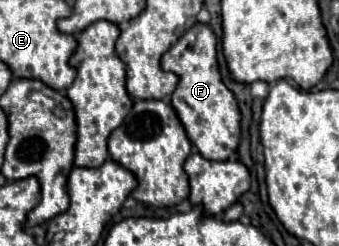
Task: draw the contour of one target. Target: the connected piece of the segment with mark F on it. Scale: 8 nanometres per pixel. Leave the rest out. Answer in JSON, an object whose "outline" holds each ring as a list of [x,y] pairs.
{"outline":[[[196,23],[188,29],[162,57],[162,69],[178,73],[180,81],[172,93],[172,107],[176,109],[192,145],[206,157],[214,161],[226,161],[232,157],[240,143],[240,107],[234,93],[224,85],[218,71],[218,51],[216,35],[204,25]]]}

